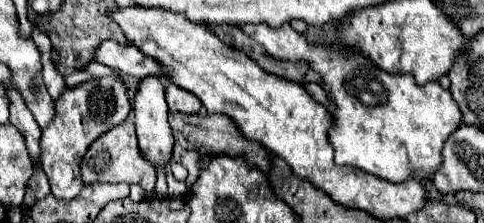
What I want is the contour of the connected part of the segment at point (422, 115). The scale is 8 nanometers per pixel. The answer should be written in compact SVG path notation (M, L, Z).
M265 23L245 25L245 31L271 55L289 61L307 61L321 73L325 89L337 105L335 125L329 131L337 165L359 167L389 183L403 183L409 177L431 179L443 163L443 145L459 129L461 111L451 93L437 81L417 85L413 75L391 75L379 71L371 61L353 51L339 51L327 43L309 43L289 23L269 27Z

